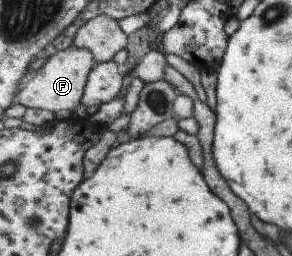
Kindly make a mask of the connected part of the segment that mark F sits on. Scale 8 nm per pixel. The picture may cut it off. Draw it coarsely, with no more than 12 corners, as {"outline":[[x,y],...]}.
{"outline":[[73,46],[46,60],[16,104],[51,112],[82,104],[93,52]]}

